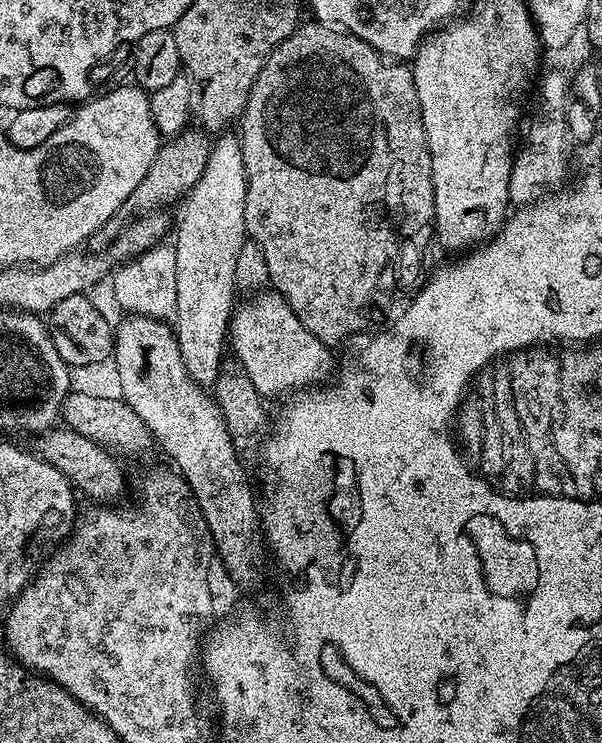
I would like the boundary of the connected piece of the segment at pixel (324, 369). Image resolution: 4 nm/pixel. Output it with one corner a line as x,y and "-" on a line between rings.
260,290
251,298
253,300
249,304
240,304
231,313
227,339
230,341
230,350
238,358
239,367
243,368
250,382
254,382
254,390
258,390
262,398
269,398
268,396
280,396
283,392
295,394
305,388
323,385
333,375
334,364
328,359
328,351
319,338
298,320
298,315
287,304
284,295
275,290

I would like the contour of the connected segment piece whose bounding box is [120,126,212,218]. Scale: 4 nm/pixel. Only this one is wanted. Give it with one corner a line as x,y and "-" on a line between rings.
194,126
184,129
179,135
161,143
160,150
155,155
154,162
151,163
150,170
146,172
146,178
142,178
137,189
123,204
121,215
125,215
126,218
135,218
147,212
157,211
166,207
164,205
185,197
202,176
211,145
209,135
203,129

